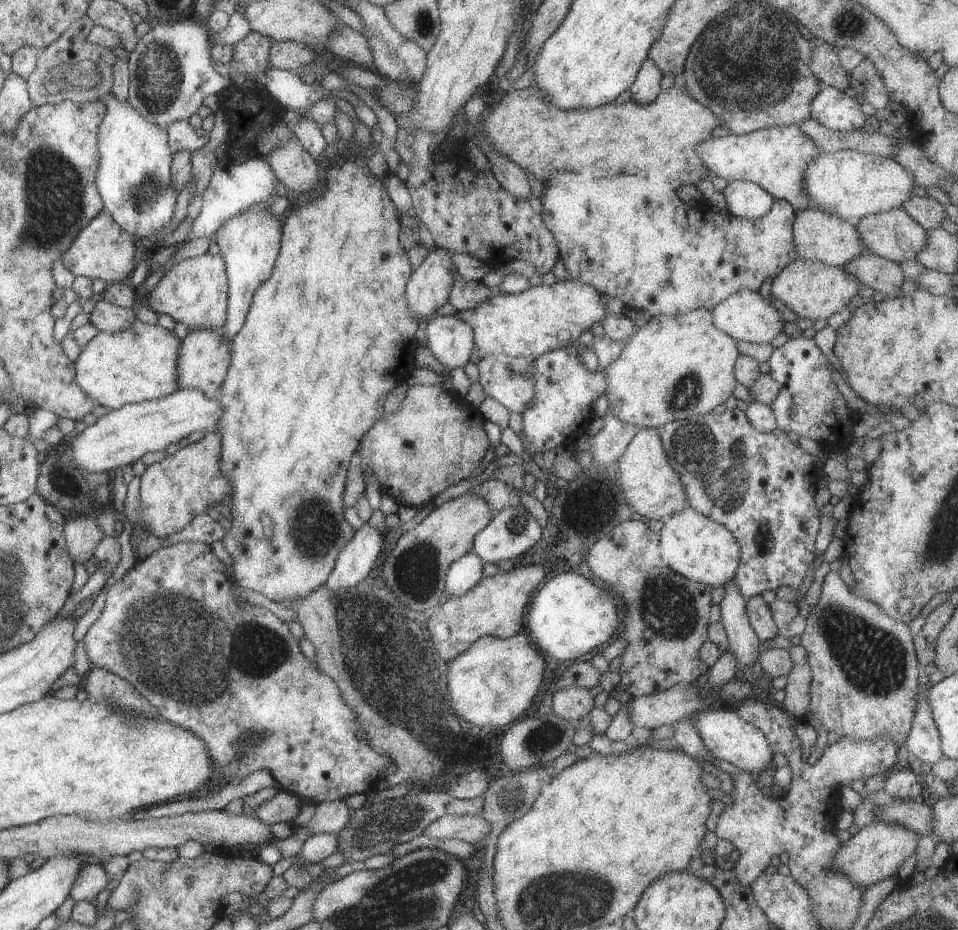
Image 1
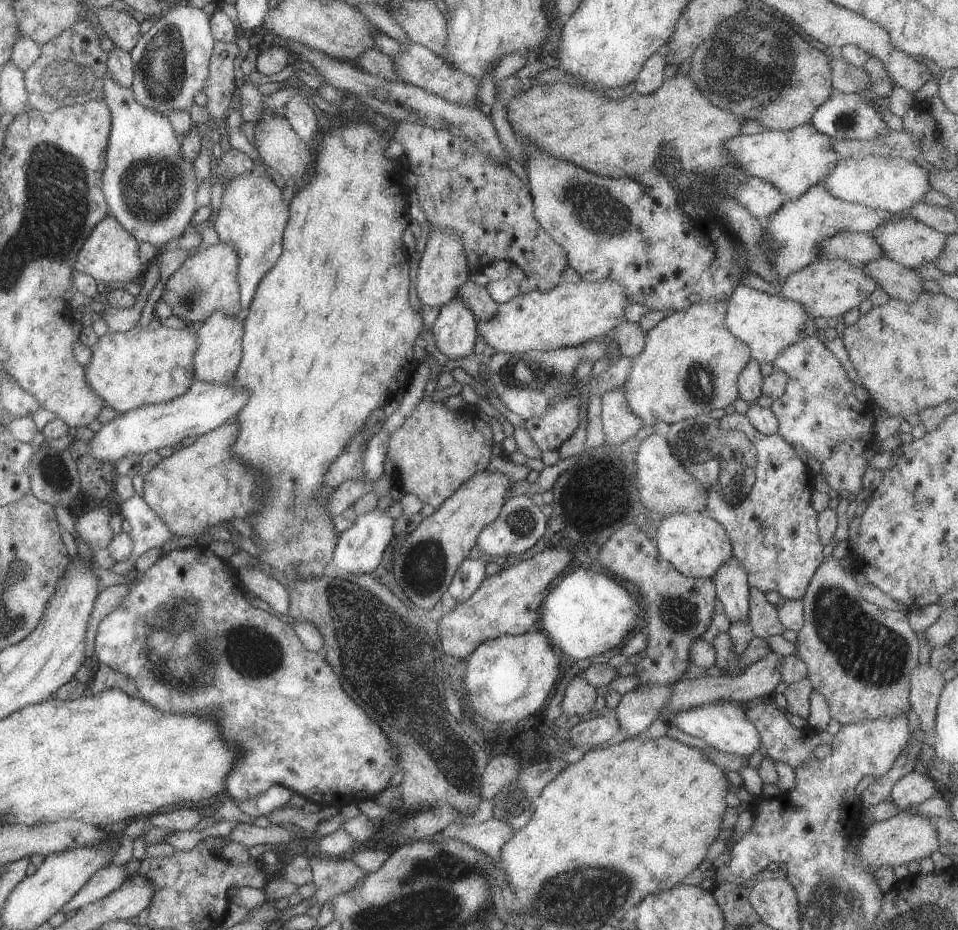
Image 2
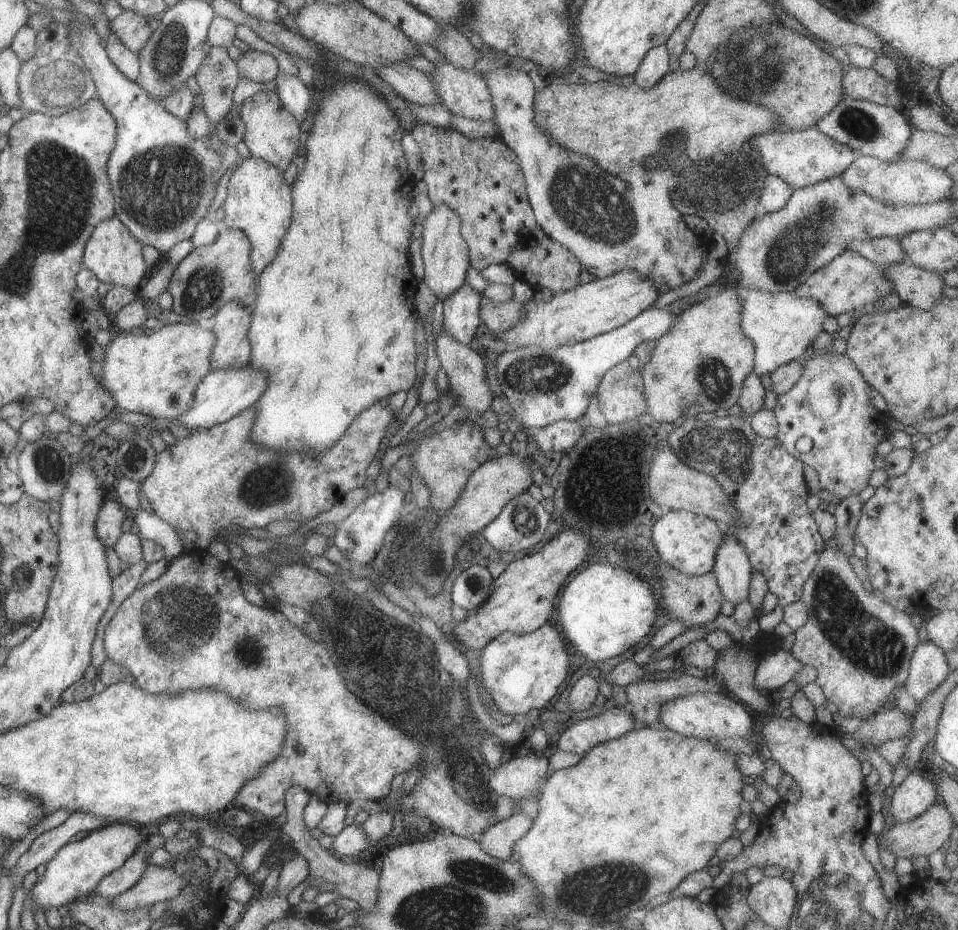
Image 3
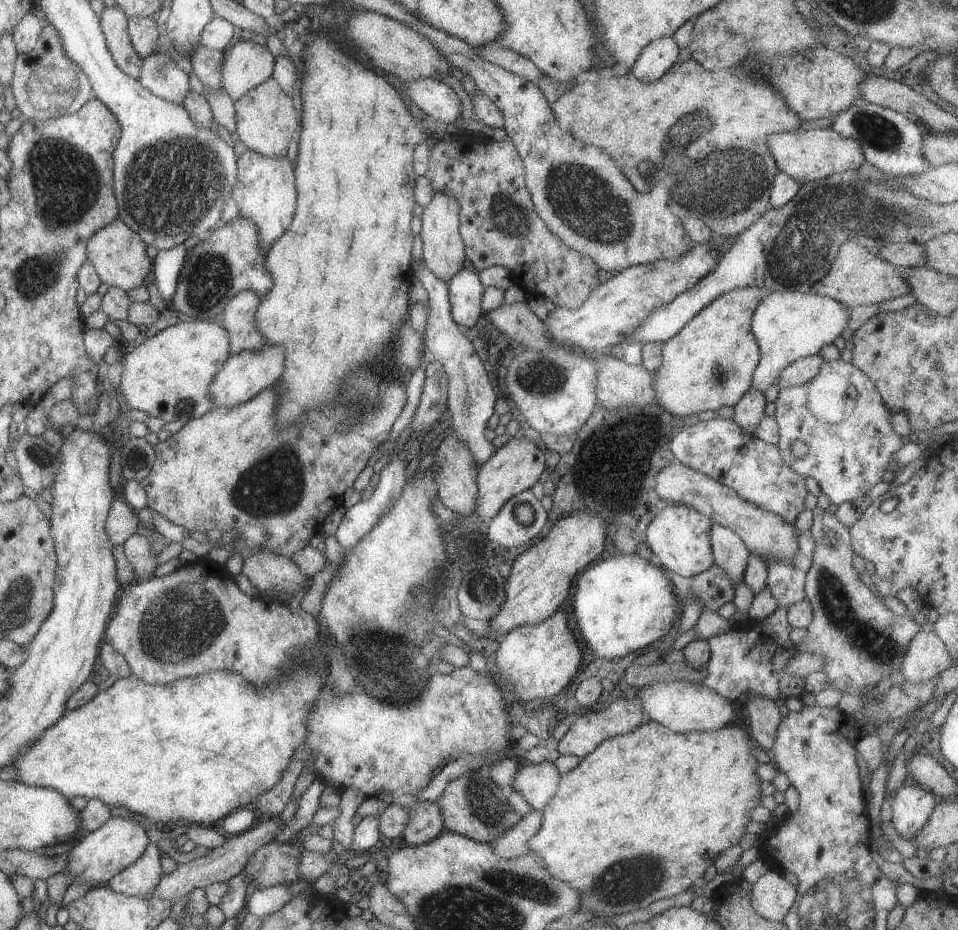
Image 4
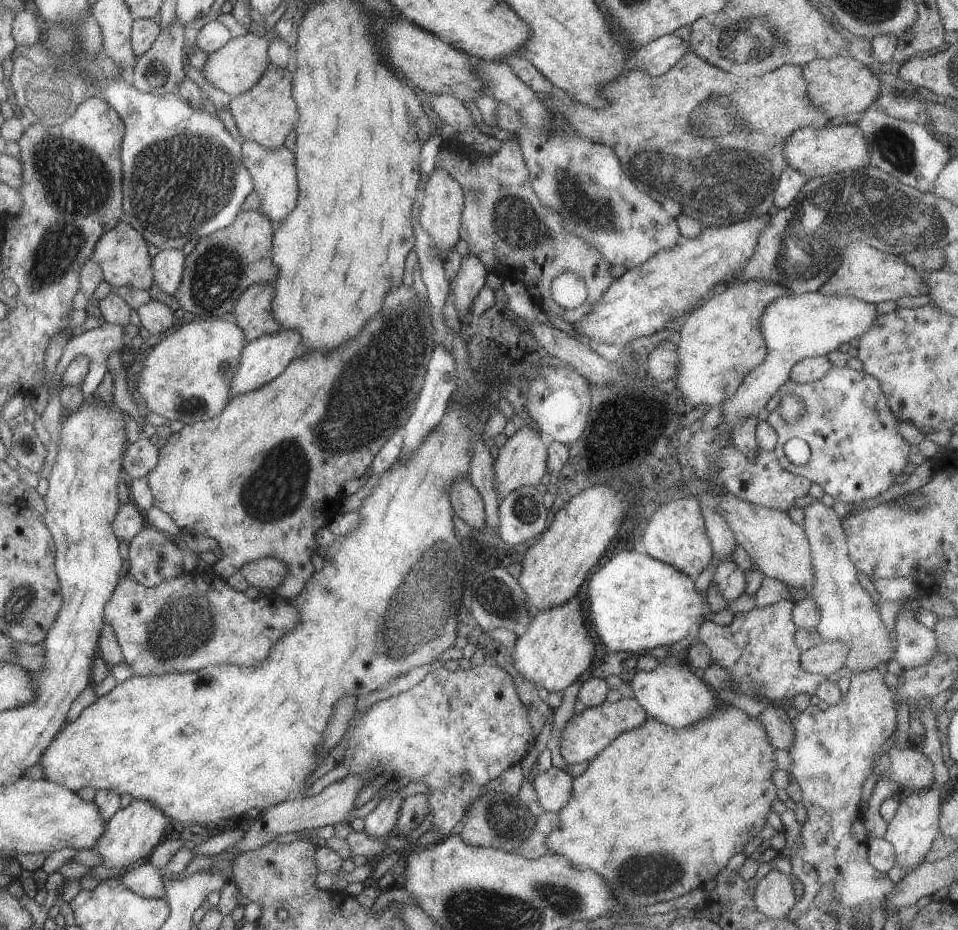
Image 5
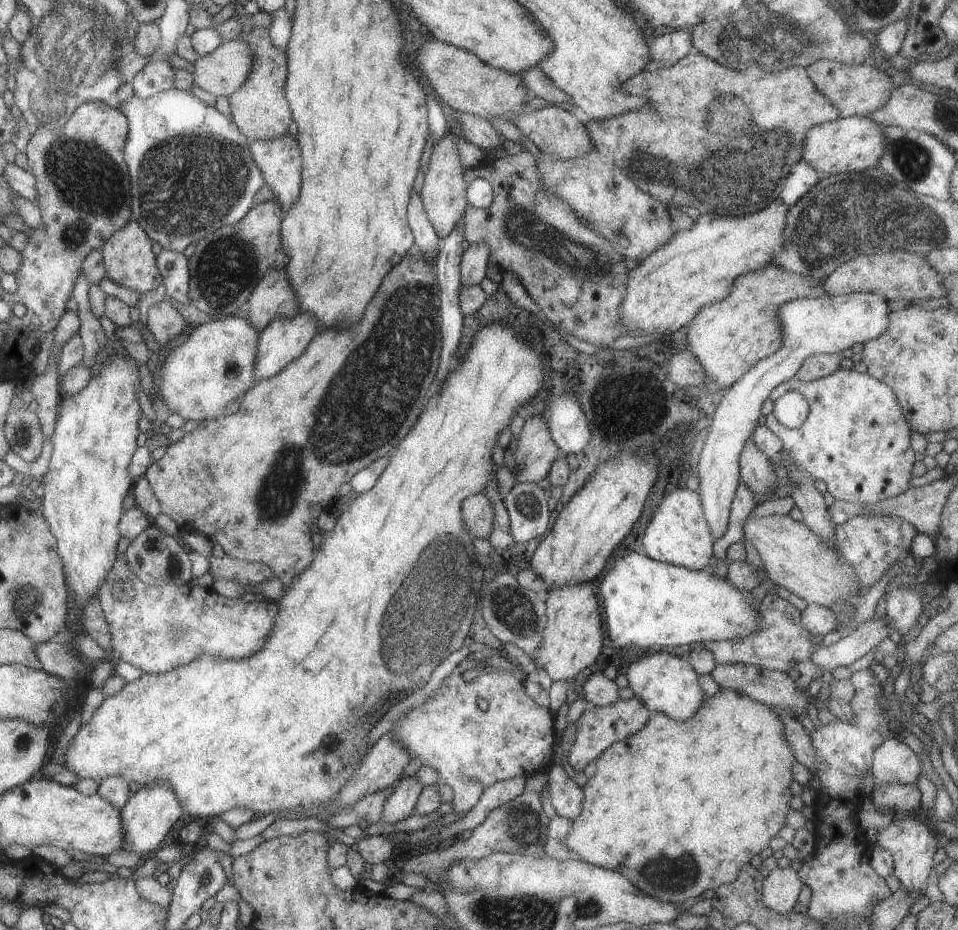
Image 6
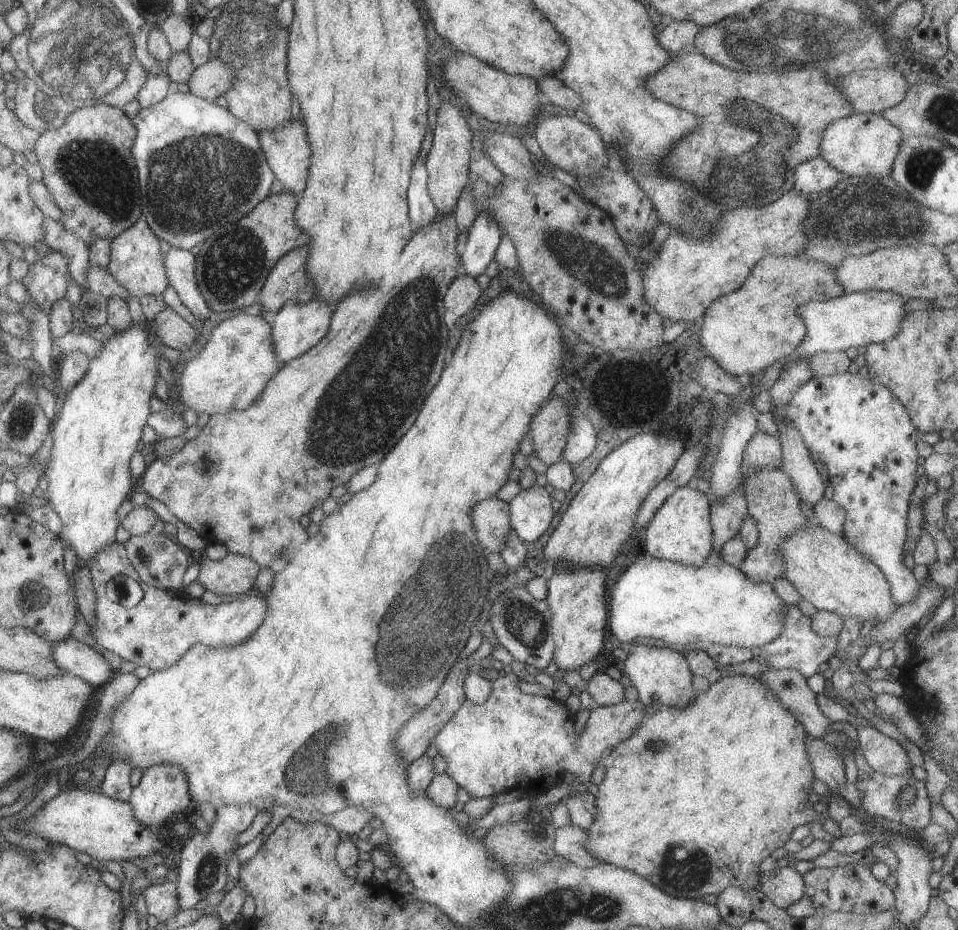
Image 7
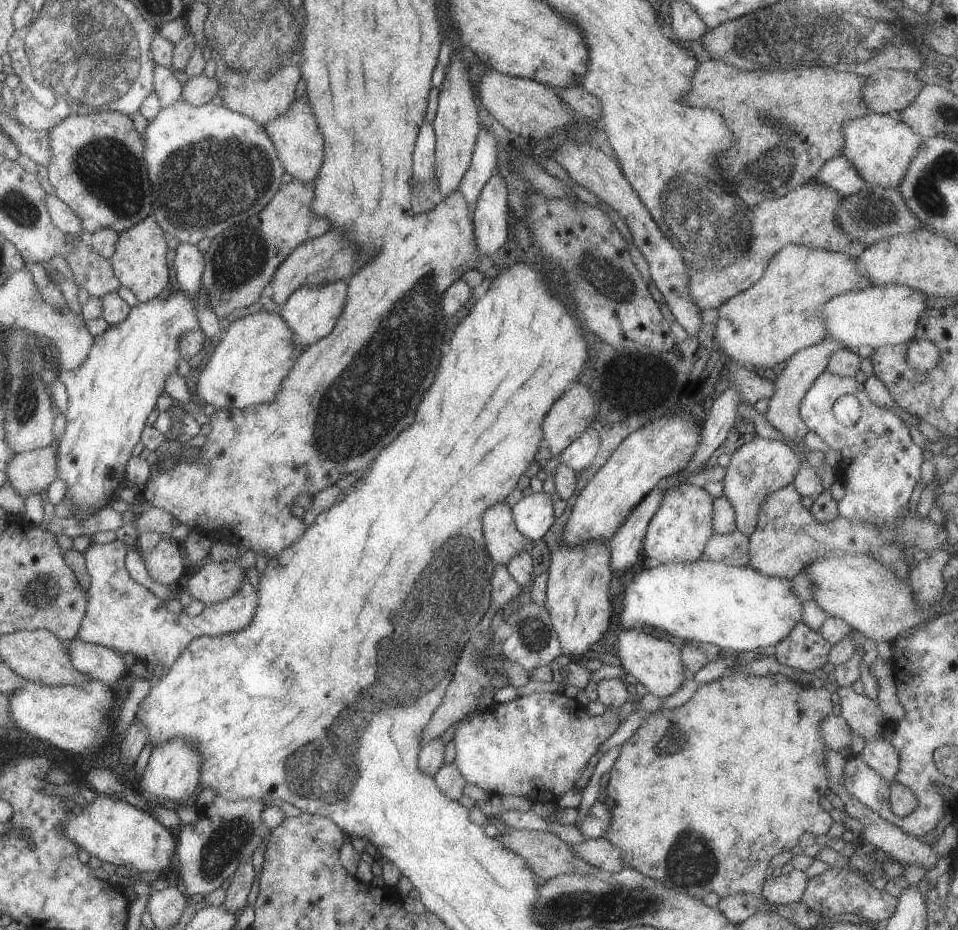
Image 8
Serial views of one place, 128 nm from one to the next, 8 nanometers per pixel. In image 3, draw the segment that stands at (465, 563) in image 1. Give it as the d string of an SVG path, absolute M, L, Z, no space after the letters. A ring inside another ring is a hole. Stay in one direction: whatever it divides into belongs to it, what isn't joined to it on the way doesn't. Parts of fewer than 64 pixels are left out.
M475 564L462 571L454 578L452 599L453 604L464 610L476 610L480 604L488 600L494 588L494 579L488 567Z

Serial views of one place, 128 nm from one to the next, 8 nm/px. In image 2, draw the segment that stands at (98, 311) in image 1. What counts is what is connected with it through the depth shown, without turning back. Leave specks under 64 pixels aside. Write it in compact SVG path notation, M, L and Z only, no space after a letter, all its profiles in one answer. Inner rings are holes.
M155 259L151 262L146 274L145 284L140 294L136 297L136 305L130 309L118 309L108 306L104 312L101 312L104 321L108 325L109 332L127 332L129 329L135 328L140 321L142 311L147 303L148 296L156 283L161 279L162 264Z

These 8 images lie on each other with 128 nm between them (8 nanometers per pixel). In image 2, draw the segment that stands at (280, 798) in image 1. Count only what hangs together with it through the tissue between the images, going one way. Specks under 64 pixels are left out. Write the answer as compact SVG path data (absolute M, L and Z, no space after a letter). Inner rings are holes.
M290 802L282 806L281 808L276 808L272 810L269 814L265 816L270 819L272 825L296 825L301 827L303 830L315 830L318 824L322 823L326 819L332 816L338 815L341 812L341 807L338 806L326 806L321 807L320 812L314 816L304 814L304 810L300 808L294 808L291 806Z

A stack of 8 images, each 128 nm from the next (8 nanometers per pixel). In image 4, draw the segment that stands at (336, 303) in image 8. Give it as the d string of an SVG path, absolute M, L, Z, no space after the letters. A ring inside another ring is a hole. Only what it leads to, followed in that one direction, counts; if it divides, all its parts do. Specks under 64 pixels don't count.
M267 344L260 352L246 351L230 355L224 368L220 369L220 372L214 378L214 382L210 384L210 396L212 396L214 408L218 408L218 406L234 408L236 404L244 404L264 389L277 384L284 374L284 354L286 352L284 352L282 346Z

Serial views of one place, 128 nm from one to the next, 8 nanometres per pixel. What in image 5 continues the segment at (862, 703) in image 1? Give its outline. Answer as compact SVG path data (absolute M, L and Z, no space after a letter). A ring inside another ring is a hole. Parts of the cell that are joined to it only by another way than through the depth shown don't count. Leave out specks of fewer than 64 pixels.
M817 499L803 511L803 528L809 540L814 568L814 584L808 591L820 608L821 617L817 626L820 638L823 642L840 641L848 646L848 658L844 666L850 669L852 675L868 672L882 662L888 663L894 658L896 642L884 625L879 608L872 602L872 596L856 576L856 565L850 560L840 516L832 507L826 507Z

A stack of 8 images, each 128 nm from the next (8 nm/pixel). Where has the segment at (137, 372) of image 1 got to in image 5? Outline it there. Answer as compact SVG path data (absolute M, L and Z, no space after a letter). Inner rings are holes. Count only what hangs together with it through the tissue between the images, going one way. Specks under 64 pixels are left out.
M229 317L199 318L185 324L158 342L142 360L142 370L135 381L138 396L150 412L170 421L189 425L216 418L234 396L232 378L247 344L242 328Z

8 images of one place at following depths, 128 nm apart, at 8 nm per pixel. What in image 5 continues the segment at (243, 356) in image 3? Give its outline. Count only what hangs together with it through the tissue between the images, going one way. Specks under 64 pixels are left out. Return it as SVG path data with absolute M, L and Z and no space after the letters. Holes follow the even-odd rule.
M255 284L250 286L230 315L244 332L246 342L256 340L274 332L280 332L280 324L272 316L275 284Z

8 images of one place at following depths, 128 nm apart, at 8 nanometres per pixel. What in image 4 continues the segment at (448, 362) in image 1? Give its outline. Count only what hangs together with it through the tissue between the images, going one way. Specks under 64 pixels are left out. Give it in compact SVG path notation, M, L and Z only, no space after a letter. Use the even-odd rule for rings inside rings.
M462 266L448 284L452 318L463 329L470 330L483 313L481 304L485 286L480 282L479 271Z

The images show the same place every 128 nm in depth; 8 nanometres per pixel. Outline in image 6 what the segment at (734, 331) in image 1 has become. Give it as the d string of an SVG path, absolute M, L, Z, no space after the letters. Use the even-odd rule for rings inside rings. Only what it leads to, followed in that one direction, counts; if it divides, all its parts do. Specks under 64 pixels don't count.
M856 292L848 295L823 295L803 297L782 304L778 310L781 329L781 348L775 354L760 360L742 379L726 390L709 423L709 434L704 439L704 449L695 459L698 467L700 496L703 514L713 541L719 540L731 528L729 519L736 490L741 480L740 454L749 437L759 426L762 405L782 383L792 379L803 361L816 354L842 354L854 344L864 344L876 339L889 326L888 302L871 293Z

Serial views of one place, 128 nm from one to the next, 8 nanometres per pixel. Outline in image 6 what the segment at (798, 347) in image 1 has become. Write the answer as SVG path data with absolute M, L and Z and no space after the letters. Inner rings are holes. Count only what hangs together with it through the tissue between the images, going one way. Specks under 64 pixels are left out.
M855 369L836 370L829 376L814 381L798 381L795 376L782 382L771 394L774 401L786 392L800 392L809 403L808 419L798 429L784 427L776 416L766 416L767 428L780 438L783 452L800 470L805 471L814 482L824 481L834 499L850 503L879 503L896 497L911 488L910 480L915 461L920 457L914 452L910 443L911 429L903 416L894 392L881 381Z

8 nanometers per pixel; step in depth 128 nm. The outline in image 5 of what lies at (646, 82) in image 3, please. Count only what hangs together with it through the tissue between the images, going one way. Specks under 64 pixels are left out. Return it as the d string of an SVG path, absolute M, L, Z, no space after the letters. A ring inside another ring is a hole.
M674 33L660 36L634 52L635 68L648 74L660 76L668 72L691 46Z

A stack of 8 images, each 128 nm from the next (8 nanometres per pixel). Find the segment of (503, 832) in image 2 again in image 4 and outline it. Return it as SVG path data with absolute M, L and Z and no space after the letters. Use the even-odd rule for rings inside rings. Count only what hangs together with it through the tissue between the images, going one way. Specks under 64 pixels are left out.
M532 809L532 812L525 814L516 826L500 834L494 842L491 842L496 856L503 859L515 859L530 854L528 840L538 834L543 818L542 812Z

